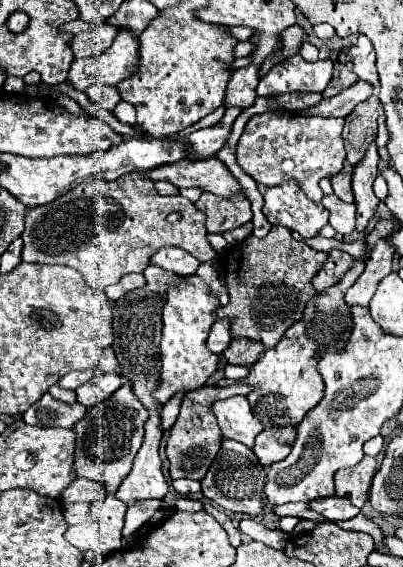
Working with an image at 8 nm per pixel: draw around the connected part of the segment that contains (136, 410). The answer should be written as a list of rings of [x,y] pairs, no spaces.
[[[130,382],[122,384],[120,390],[110,400],[90,408],[86,412],[86,418],[82,418],[74,428],[76,432],[76,450],[74,450],[74,466],[72,466],[74,476],[104,484],[106,492],[111,495],[111,502],[114,502],[115,492],[120,482],[124,480],[124,476],[130,472],[132,460],[138,448],[142,446],[146,418],[148,412],[132,394]]]

